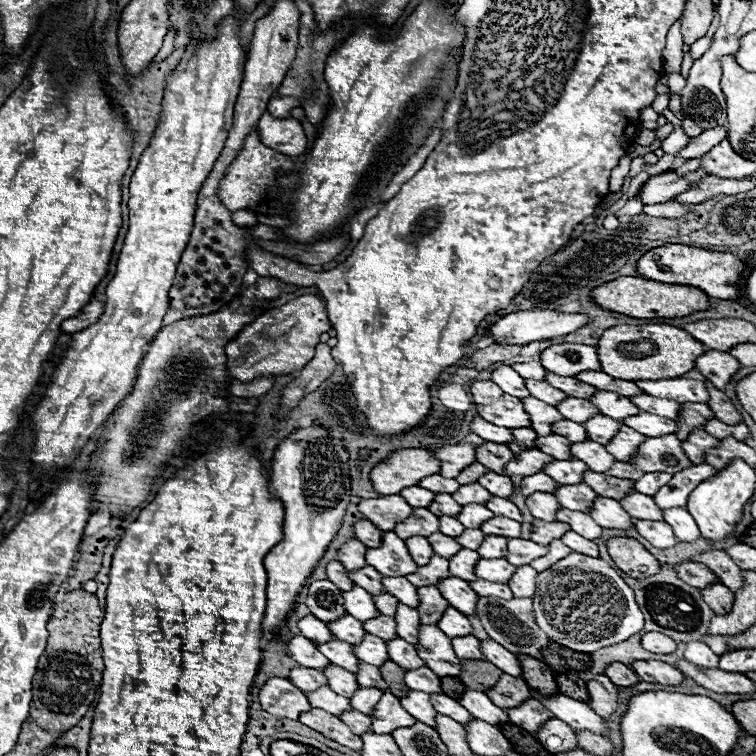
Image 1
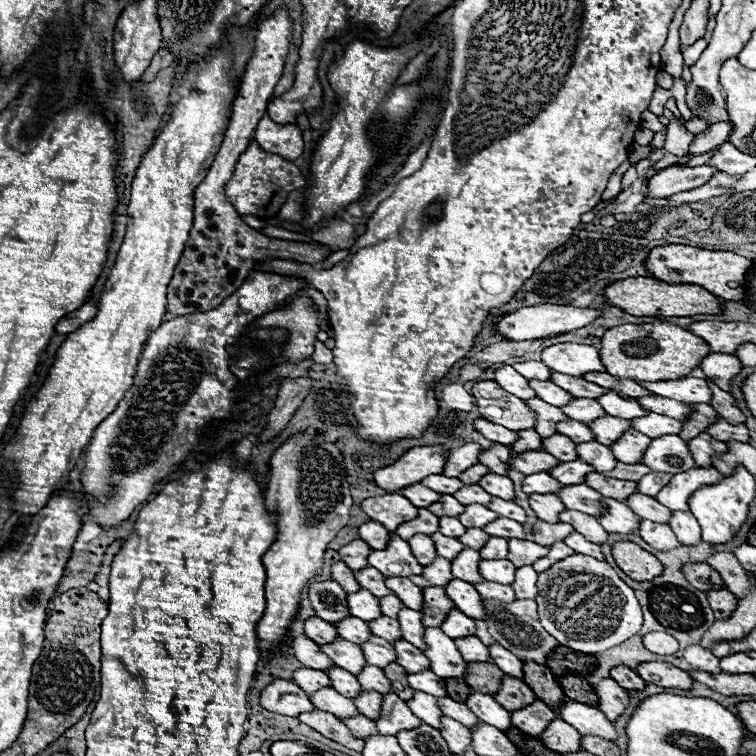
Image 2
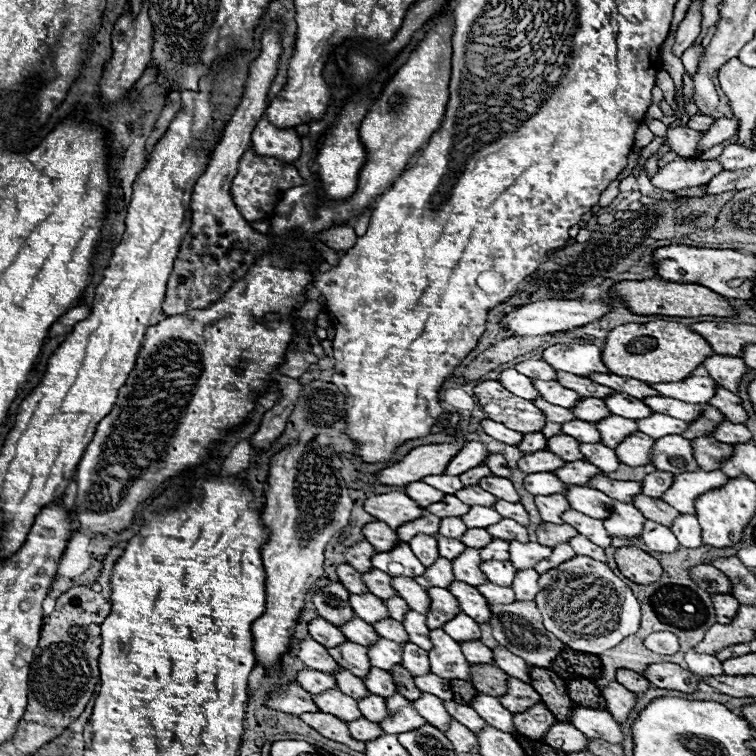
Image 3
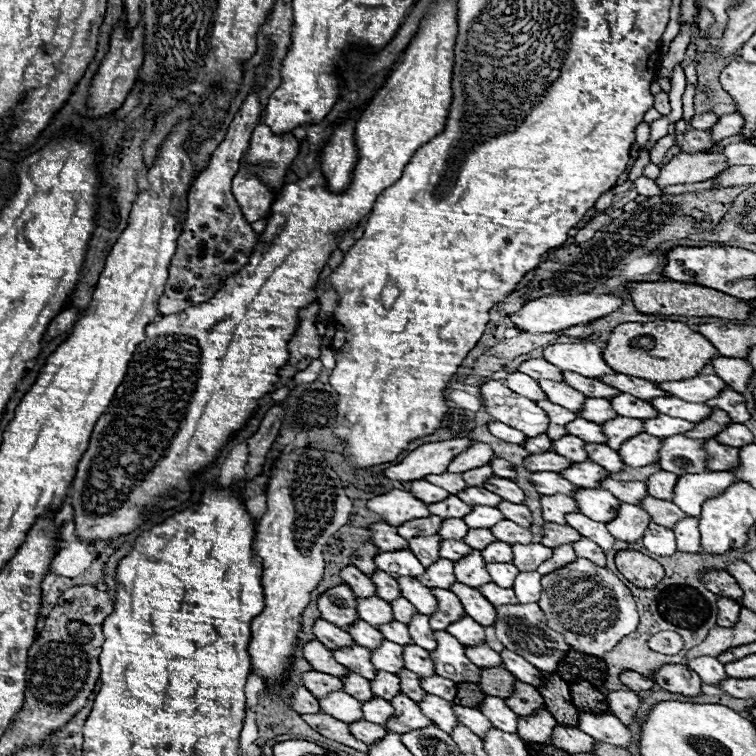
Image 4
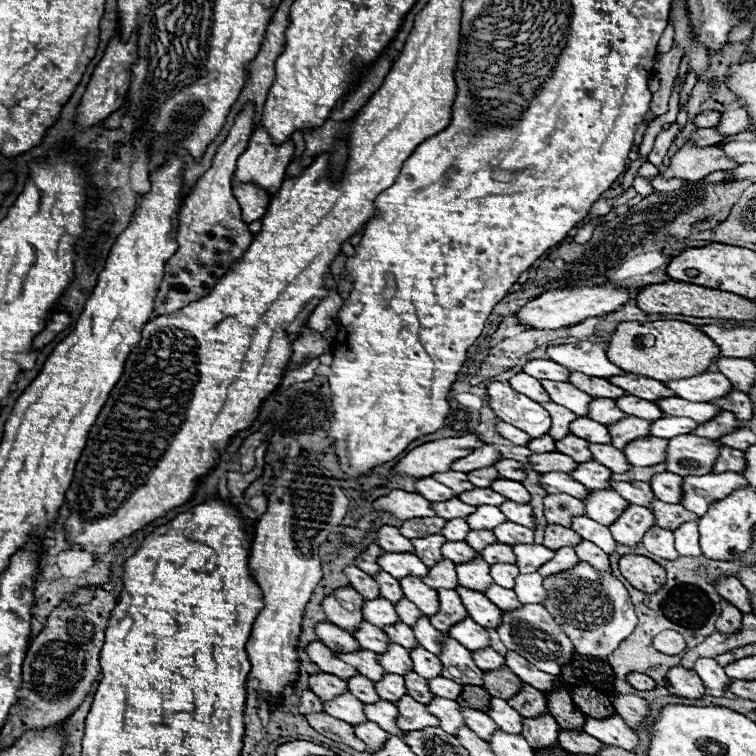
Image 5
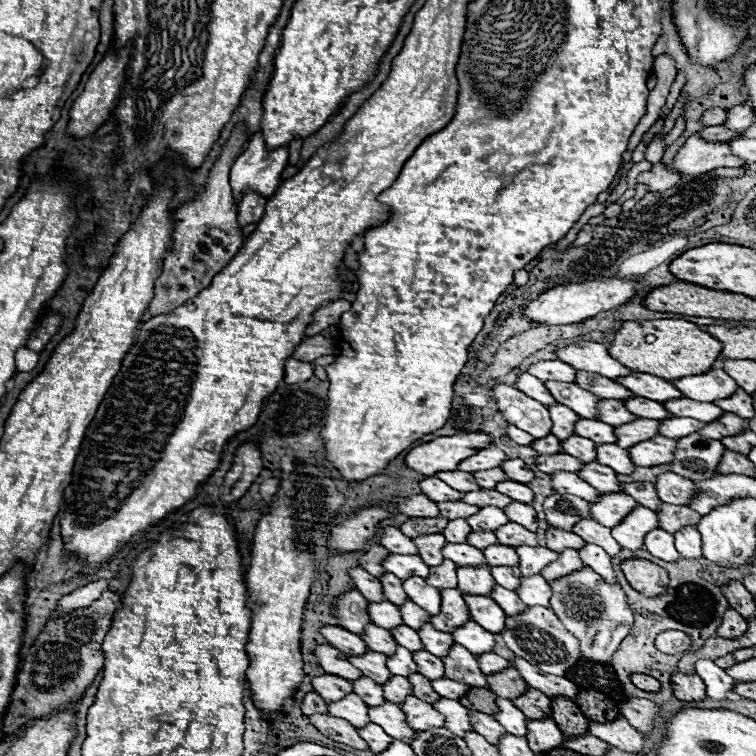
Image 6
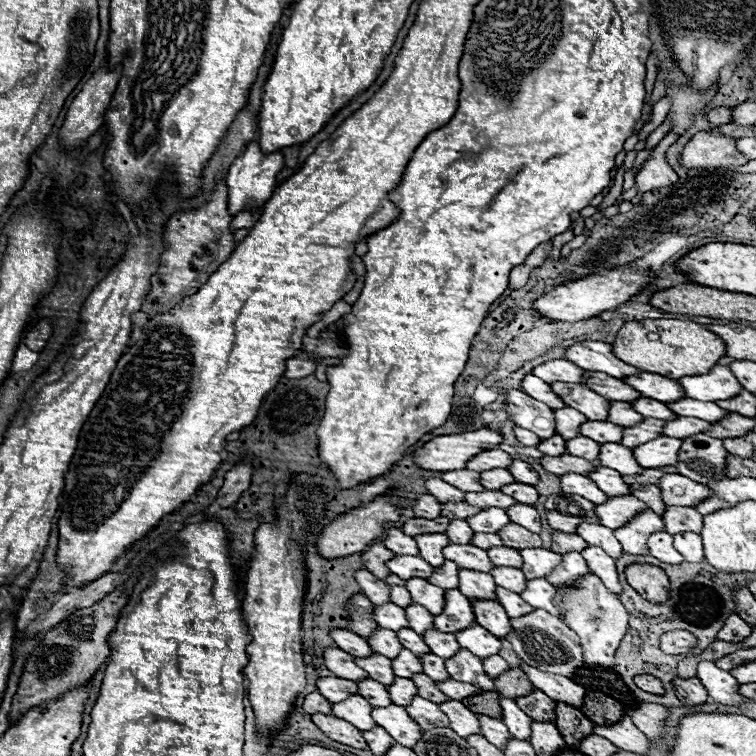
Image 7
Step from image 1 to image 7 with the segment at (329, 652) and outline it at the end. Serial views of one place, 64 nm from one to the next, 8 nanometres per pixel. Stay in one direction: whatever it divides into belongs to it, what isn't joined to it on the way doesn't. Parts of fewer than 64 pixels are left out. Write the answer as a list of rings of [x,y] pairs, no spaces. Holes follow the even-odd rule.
[[[370,654],[368,658],[354,658],[356,666],[360,666],[362,670],[368,672],[368,678],[384,684],[384,686],[390,686],[394,682],[394,672],[392,672],[392,666],[390,666],[390,658],[384,658],[382,654]]]

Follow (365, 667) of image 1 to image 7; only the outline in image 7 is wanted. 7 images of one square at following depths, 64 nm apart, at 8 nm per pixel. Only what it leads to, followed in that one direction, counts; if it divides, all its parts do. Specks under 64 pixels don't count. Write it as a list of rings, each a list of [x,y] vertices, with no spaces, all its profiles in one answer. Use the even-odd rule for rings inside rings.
[[[396,678],[394,684],[388,686],[388,694],[392,702],[396,702],[398,706],[406,706],[408,698],[416,696],[416,684],[412,684],[410,678]]]

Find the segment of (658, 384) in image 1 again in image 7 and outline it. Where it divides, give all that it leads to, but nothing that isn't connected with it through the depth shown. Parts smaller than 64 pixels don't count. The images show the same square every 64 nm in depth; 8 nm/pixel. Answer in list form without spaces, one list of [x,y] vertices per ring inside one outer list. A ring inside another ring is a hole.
[[[714,366],[712,372],[700,376],[684,376],[678,382],[688,398],[702,402],[728,400],[742,390],[740,382],[736,382],[734,374],[728,372],[726,366]]]

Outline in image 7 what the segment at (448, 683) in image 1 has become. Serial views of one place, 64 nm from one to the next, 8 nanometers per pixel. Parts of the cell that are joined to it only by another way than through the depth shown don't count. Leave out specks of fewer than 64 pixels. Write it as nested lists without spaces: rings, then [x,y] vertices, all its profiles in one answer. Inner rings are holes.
[[[480,692],[480,694],[464,698],[462,702],[464,702],[464,706],[468,706],[476,714],[488,714],[492,718],[502,716],[502,708],[498,704],[498,694],[496,692]]]

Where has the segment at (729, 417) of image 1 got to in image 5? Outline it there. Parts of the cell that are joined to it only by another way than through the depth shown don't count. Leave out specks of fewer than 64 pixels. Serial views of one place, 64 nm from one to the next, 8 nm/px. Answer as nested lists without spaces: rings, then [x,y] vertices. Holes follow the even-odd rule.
[[[732,390],[726,396],[712,400],[712,404],[718,406],[720,410],[732,412],[736,416],[736,420],[750,420],[752,418],[752,404],[750,404],[750,398],[744,392]]]

